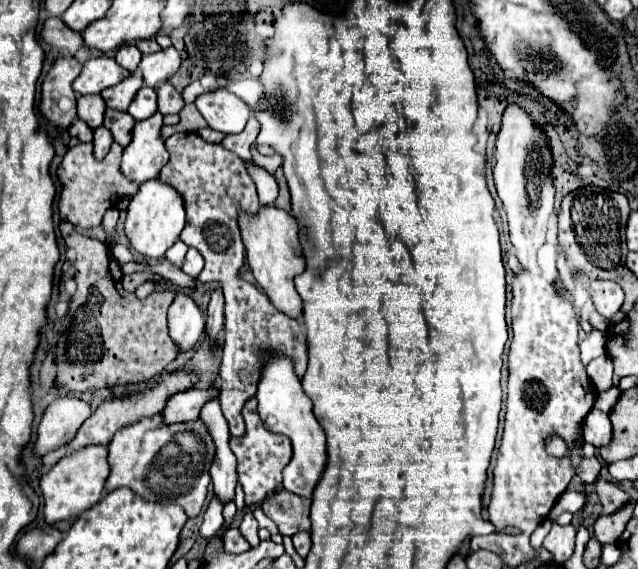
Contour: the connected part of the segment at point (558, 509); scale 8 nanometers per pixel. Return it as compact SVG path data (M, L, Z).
M566 490L560 498L558 498L558 502L554 504L554 508L552 508L552 512L550 512L550 520L554 522L554 518L558 516L558 514L562 514L562 512L576 512L576 510L580 510L582 506L584 506L584 502L586 502L586 496L582 494L582 492L576 492L576 490Z

